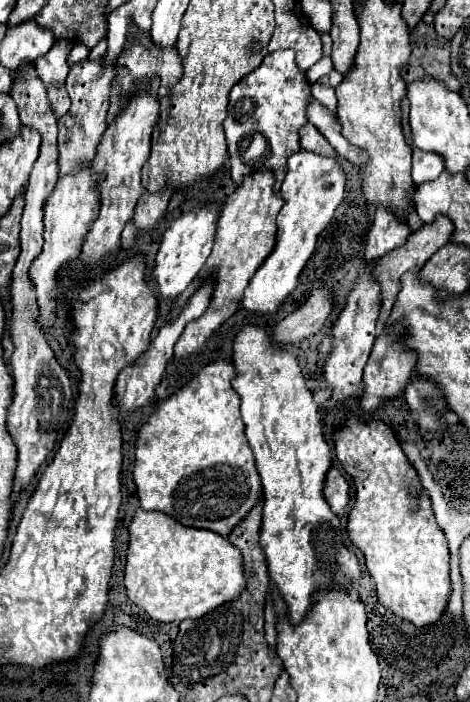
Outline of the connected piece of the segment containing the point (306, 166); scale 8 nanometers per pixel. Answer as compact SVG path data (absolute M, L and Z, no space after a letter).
M303 149L289 157L287 175L281 185L281 195L285 199L285 205L277 215L277 225L279 225L277 243L271 255L263 261L259 271L249 281L245 295L239 301L239 309L261 315L271 315L279 311L289 293L295 291L299 273L313 255L317 237L329 225L337 205L343 199L343 193L345 193L345 173L341 171L335 159L319 157Z

